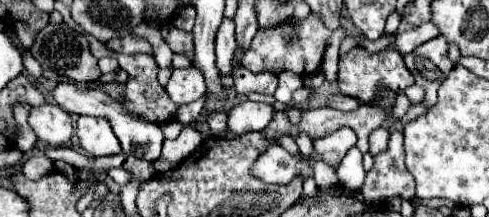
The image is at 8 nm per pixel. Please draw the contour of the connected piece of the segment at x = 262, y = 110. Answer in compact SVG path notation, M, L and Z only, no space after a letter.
M241 101L229 111L227 127L235 137L241 137L251 131L261 131L273 117L273 107L267 103Z

